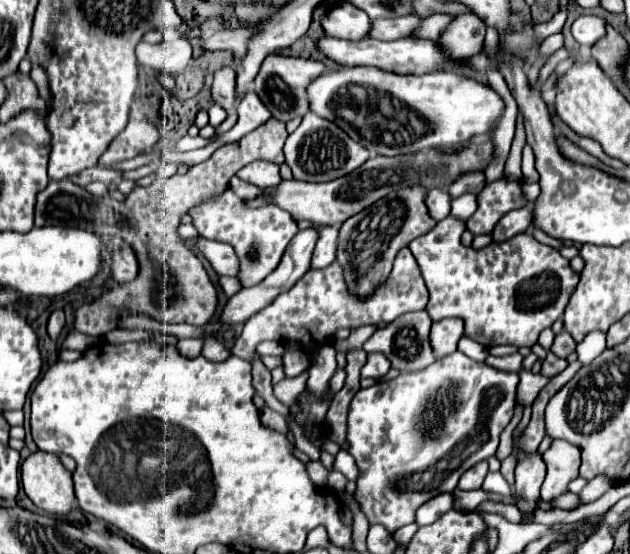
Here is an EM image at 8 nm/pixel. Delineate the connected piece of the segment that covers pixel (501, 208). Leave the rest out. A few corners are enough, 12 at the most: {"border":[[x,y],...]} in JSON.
{"border":[[499,178],[477,194],[467,220],[489,234],[503,214],[527,206],[519,180]]}

